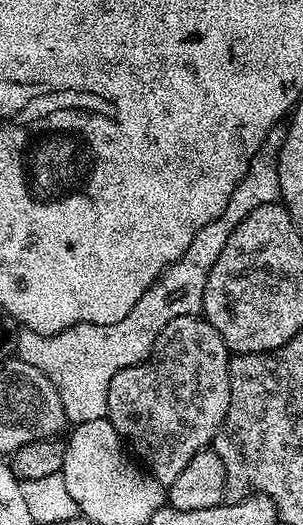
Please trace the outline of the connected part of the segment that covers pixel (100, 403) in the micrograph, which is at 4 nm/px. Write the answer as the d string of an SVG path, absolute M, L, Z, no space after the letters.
M278 126L270 130L263 146L259 146L259 150L255 150L255 158L251 158L251 166L247 166L247 174L243 178L243 182L239 182L239 186L235 186L235 194L231 194L231 202L227 202L223 214L219 214L219 218L215 218L215 222L203 226L203 230L199 230L199 234L195 234L191 246L187 246L183 255L152 284L147 290L147 294L143 294L143 298L139 298L139 302L135 302L135 310L131 310L131 314L127 314L127 318L123 318L123 322L115 322L111 326L77 324L74 328L69 328L66 332L60 332L54 336L35 334L28 330L16 333L16 359L27 362L27 366L35 366L35 370L39 370L51 381L63 402L65 418L70 425L76 426L83 422L106 419L107 390L111 386L111 378L115 378L115 374L119 374L119 370L130 368L139 361L146 360L155 346L155 338L159 338L159 334L163 330L163 326L167 326L167 322L184 316L195 316L201 312L203 290L207 290L207 278L211 274L211 266L215 266L219 254L223 254L223 246L227 246L227 238L231 238L231 230L235 230L235 226L239 226L239 222L243 222L243 218L247 218L247 214L251 214L251 210L256 210L258 206L276 204L281 200L277 159L284 141L284 127Z

